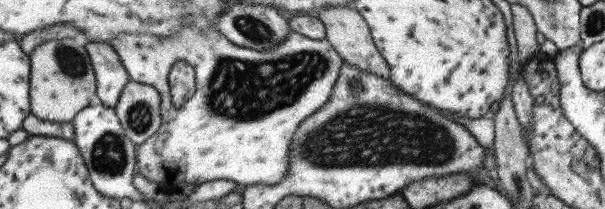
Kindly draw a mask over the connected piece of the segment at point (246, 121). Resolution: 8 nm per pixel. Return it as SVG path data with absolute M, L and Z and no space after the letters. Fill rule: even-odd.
M188 23L182 25L176 33L172 33L168 37L160 35L147 36L142 31L140 33L126 33L126 31L122 31L122 33L114 35L110 39L109 45L116 52L124 70L126 70L129 76L129 80L151 86L151 88L154 88L158 92L160 98L159 116L161 124L150 138L147 138L143 144L138 145L138 150L135 151L135 168L140 173L140 176L144 176L150 182L156 182L158 188L167 190L173 189L175 186L180 186L183 182L195 184L196 186L196 184L213 180L232 180L232 182L235 182L236 185L242 188L244 186L250 186L250 184L266 184L266 186L272 186L272 184L282 182L282 178L286 176L286 170L290 166L289 151L291 146L289 145L293 142L292 134L294 134L296 126L300 126L308 116L316 113L331 98L333 86L335 86L341 64L343 63L340 60L340 55L334 51L334 47L325 38L312 40L307 36L302 36L300 33L288 31L286 37L280 43L274 45L274 47L258 51L232 44L232 42L228 41L215 28L206 27L206 29L198 29L192 23L190 25ZM178 60L185 60L188 64L192 65L192 69L194 69L195 92L191 98L188 98L182 103L181 108L173 108L171 97L169 96L167 76L172 64Z

